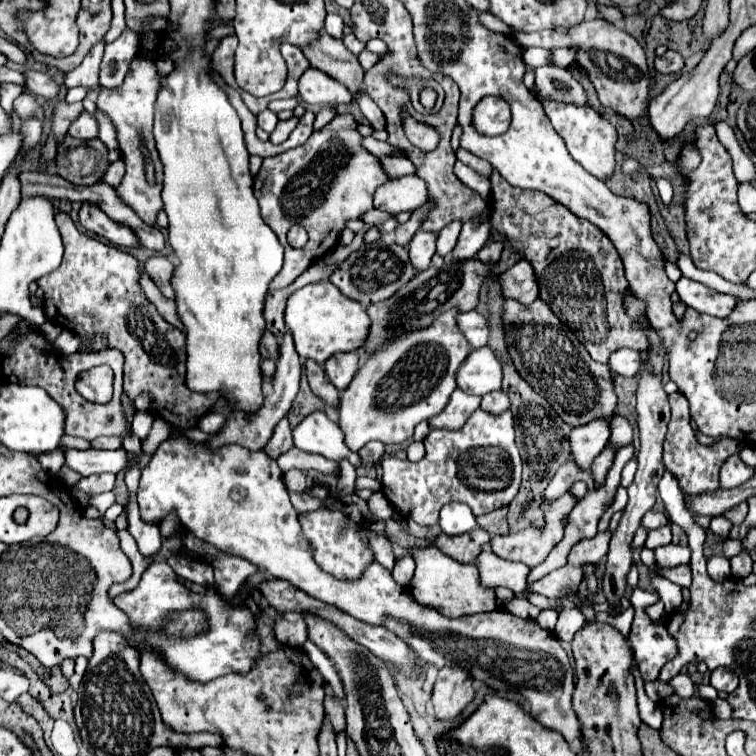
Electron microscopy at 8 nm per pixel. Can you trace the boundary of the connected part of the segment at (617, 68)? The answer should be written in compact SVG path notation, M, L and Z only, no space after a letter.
M593 19L569 27L565 33L559 31L541 31L537 35L525 35L525 33L515 33L513 39L523 47L543 47L543 49L553 49L553 47L577 47L577 57L575 63L585 69L589 81L593 83L599 101L605 107L615 109L621 115L627 117L641 117L645 113L645 101L647 101L647 91L649 91L649 69L645 63L645 51L641 45L627 35L623 29L617 29L615 25L603 21L603 19Z

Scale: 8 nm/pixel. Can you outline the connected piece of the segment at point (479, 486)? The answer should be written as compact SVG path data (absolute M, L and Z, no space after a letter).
M477 409L457 431L433 429L425 439L425 451L427 455L417 463L407 459L397 459L397 457L385 457L381 461L381 469L383 469L381 483L383 483L385 497L403 517L411 517L419 525L425 527L435 525L439 509L451 501L467 503L473 515L483 515L499 507L507 507L515 499L521 487L521 457L515 445L515 421L509 409L499 415Z

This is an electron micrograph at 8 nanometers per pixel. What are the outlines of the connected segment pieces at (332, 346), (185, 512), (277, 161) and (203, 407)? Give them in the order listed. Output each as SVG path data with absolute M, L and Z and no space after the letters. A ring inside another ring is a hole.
M317 281L305 285L289 297L285 323L287 329L293 333L299 357L313 359L315 363L323 365L335 353L361 349L367 341L371 319L361 303L347 299L331 281Z
M171 435L165 439L149 465L141 471L141 483L137 489L137 501L141 509L141 517L147 523L155 523L157 519L163 519L169 511L177 511L181 519L181 527L195 537L213 543L217 549L243 557L257 565L259 569L265 569L271 577L287 579L297 589L305 591L307 595L335 605L337 609L353 615L355 619L361 619L363 623L381 623L383 627L389 627L395 635L399 635L407 645L411 645L423 661L435 667L445 667L449 663L457 663L471 671L473 677L481 679L495 691L509 691L513 687L519 691L531 707L531 715L545 727L553 731L561 731L561 735L573 743L573 739L579 739L579 723L577 715L571 707L571 693L573 693L573 669L569 665L569 657L565 649L559 645L559 639L555 633L545 631L537 625L533 619L521 619L507 611L491 611L491 613L477 613L477 615L465 615L461 619L445 619L443 615L437 615L437 611L429 611L427 607L417 607L417 603L409 603L409 595L405 595L405 589L395 583L391 577L391 571L385 571L379 563L371 563L365 573L359 579L337 579L329 573L325 573L321 567L317 567L313 559L313 549L309 541L301 535L297 511L289 501L289 493L283 483L283 473L279 465L267 457L265 451L245 451L243 447L221 447L217 455L193 455L193 451L185 451L185 447L193 447L193 441L181 435ZM243 485L247 489L247 497L243 501L233 501L231 491L233 487Z
M345 113L345 115L335 115L335 119L323 127L323 131L313 133L305 145L285 151L281 155L275 157L267 157L261 165L261 171L255 177L255 197L259 201L261 207L261 215L265 219L265 223L273 229L273 233L279 237L281 245L285 247L285 263L283 269L279 271L279 275L269 283L269 289L285 289L287 285L291 285L309 265L313 265L315 261L323 259L331 249L335 249L335 245L339 243L339 235L345 227L347 219L357 219L361 213L365 213L367 209L373 207L373 193L375 189L387 181L379 161L361 147L361 135L355 129L355 119L353 115ZM291 225L303 225L307 229L309 241L305 247L295 249L287 243L285 235L289 231Z
M57 213L57 227L61 231L63 237L63 245L65 245L65 255L63 255L63 263L57 267L57 271L45 275L43 279L37 281L37 285L43 289L45 297L43 297L43 309L45 309L45 317L51 323L59 323L65 329L71 329L75 333L79 333L81 337L89 339L93 333L105 333L109 337L109 345L113 349L119 349L125 355L125 393L135 399L139 393L147 391L155 397L155 413L161 413L165 421L169 421L175 429L191 429L197 425L197 421L207 413L207 409L221 397L221 393L195 393L189 391L185 387L185 335L169 325L155 309L155 305L151 305L139 285L139 277L141 277L141 263L129 255L127 251L101 243L93 237L83 235L75 223L71 221L69 215L65 213Z

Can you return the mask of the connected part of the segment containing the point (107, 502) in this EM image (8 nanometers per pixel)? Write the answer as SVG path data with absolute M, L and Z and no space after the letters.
M109 491L109 493L101 493L101 495L93 495L93 497L89 497L89 501L87 501L87 505L97 507L99 513L105 513L113 503L115 503L115 495L113 495L111 491Z

